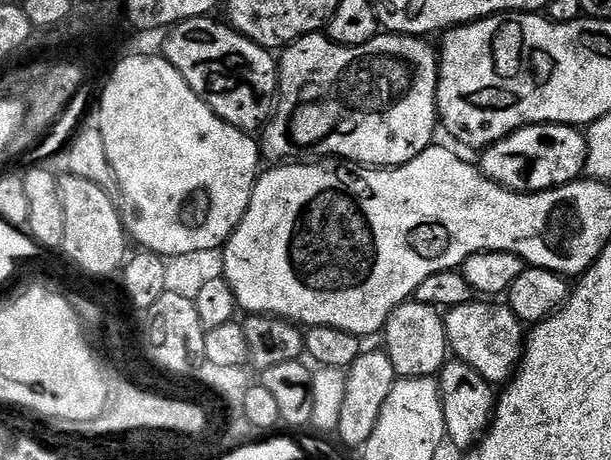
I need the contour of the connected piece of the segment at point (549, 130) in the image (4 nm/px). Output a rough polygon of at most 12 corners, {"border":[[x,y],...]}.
{"border":[[524,126],[482,151],[509,190],[554,190],[584,173],[588,139]]}

